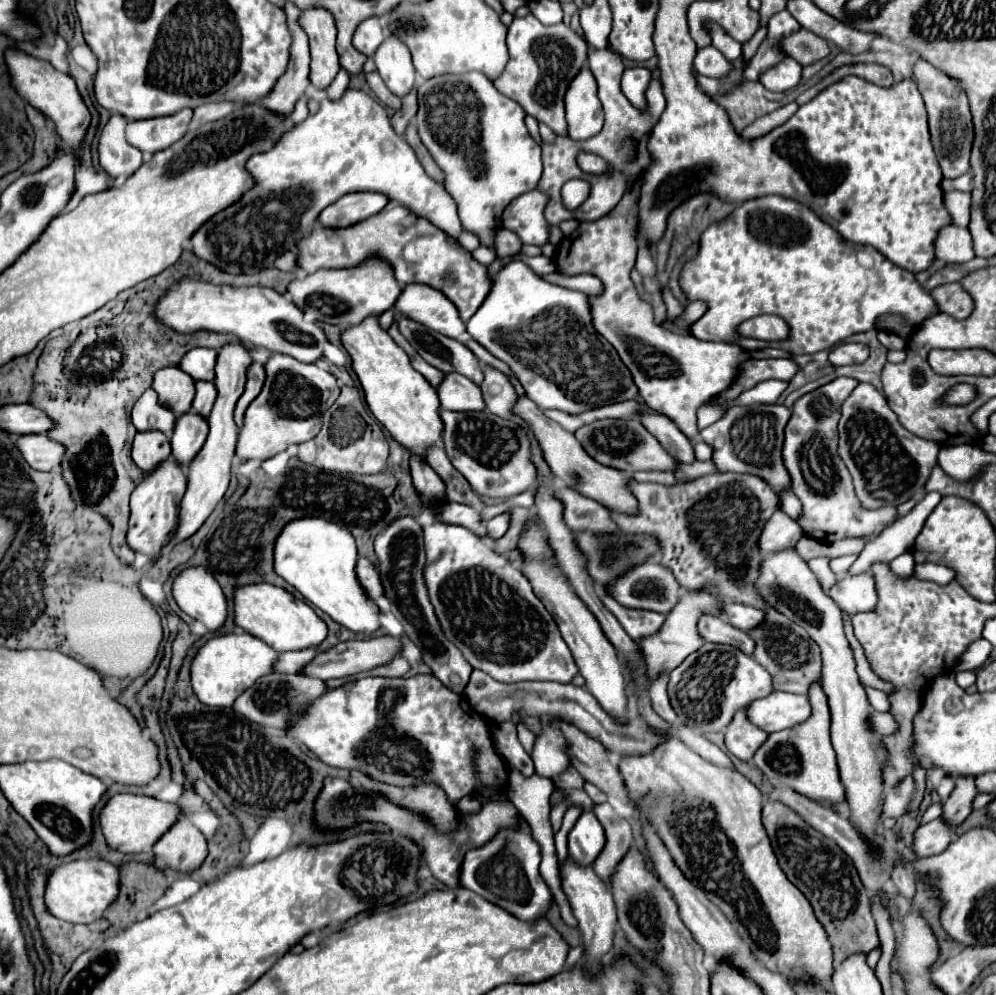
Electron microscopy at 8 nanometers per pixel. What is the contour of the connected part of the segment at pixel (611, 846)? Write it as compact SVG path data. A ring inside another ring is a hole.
M610 803L596 805L594 815L598 817L598 821L606 831L606 847L600 853L600 857L594 861L592 869L608 885L608 881L612 881L612 873L616 873L616 865L620 863L620 859L624 859L624 853L628 853L630 849L632 827L626 819L614 813Z

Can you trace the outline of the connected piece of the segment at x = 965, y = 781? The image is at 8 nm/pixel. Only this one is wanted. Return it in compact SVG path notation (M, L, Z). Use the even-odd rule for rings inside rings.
M956 777L956 787L942 805L942 819L948 825L958 827L970 815L972 799L976 793L978 791L974 785L974 777Z

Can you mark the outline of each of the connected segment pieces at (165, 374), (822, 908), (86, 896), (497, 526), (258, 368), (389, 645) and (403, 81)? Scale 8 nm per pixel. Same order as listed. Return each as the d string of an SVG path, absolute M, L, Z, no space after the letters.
M176 367L160 369L154 375L152 389L156 389L162 403L168 405L168 409L172 409L176 417L190 411L190 405L194 399L194 381L184 371Z
M780 801L764 803L762 823L784 875L806 895L818 921L824 925L834 947L834 961L838 963L856 951L868 953L874 949L878 945L876 925L870 913L868 895L864 885L860 885L858 871L854 869L850 857L832 839L812 829L798 813L792 813L792 809Z
M104 859L72 861L56 867L46 885L46 907L48 911L68 923L88 925L104 917L104 911L118 899L120 893L120 869Z
M502 513L502 515L492 517L486 527L488 527L488 535L492 539L500 539L508 531L508 527L510 527L510 513Z
M252 363L250 369L248 369L246 391L244 391L244 395L238 399L236 409L234 409L234 421L236 421L236 427L238 427L238 429L242 429L242 417L244 417L244 411L246 411L248 405L258 397L264 379L266 379L266 375L264 375L262 365L260 365L260 363Z
M382 635L382 637L372 637L372 639L362 639L362 641L346 641L346 643L338 643L336 647L328 651L318 653L316 659L304 669L304 673L312 677L320 677L322 681L328 681L334 677L348 677L348 675L356 675L356 673L386 665L400 653L402 653L402 639L394 635Z
M388 33L382 45L374 53L376 69L388 89L398 97L404 97L416 85L416 69L412 65L412 55L404 41L394 33Z

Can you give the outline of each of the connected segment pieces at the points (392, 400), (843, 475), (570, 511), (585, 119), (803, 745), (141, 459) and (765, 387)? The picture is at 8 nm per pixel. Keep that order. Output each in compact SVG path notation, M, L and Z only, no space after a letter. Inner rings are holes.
M368 317L360 325L342 331L342 345L352 357L352 369L362 383L366 403L374 417L412 457L426 461L428 449L440 443L444 433L438 391L428 385L428 381L418 371L412 369L408 355L378 325L378 317Z
M838 377L830 383L826 383L824 387L806 393L804 397L800 397L794 407L792 407L792 417L786 425L786 439L784 439L784 465L792 477L792 491L794 495L802 501L802 519L798 521L800 527L804 529L804 533L812 539L824 541L824 543L832 543L836 539L844 539L844 537L870 537L880 533L880 529L884 529L884 525L892 523L898 517L897 508L893 505L885 505L884 509L864 509L860 505L860 499L854 493L854 485L852 485L852 475L848 473L848 467L844 465L844 461L838 455L838 411L836 407L840 407L844 403L844 399L854 391L854 387L858 385L856 379L850 377ZM822 395L826 395L826 403L830 405L818 405L818 411L814 409L816 403L822 401Z
M558 489L556 497L564 505L564 521L572 531L618 533L618 525L604 505L576 493L574 489Z
M588 67L580 69L580 73L572 79L564 99L568 137L584 141L598 135L604 125L604 109L598 99L596 79Z
M814 681L812 689L808 689L808 701L812 705L812 717L792 729L770 733L768 741L760 745L752 761L772 785L786 785L814 801L836 805L844 801L844 785L840 783L836 755L830 743L830 709L820 681Z
M158 431L136 433L134 447L132 447L132 459L144 473L152 473L168 457L170 457L170 437L168 435L158 433Z
M764 381L758 383L754 389L746 391L746 395L740 395L734 403L736 405L754 405L754 403L776 403L782 391L788 387L784 381Z

